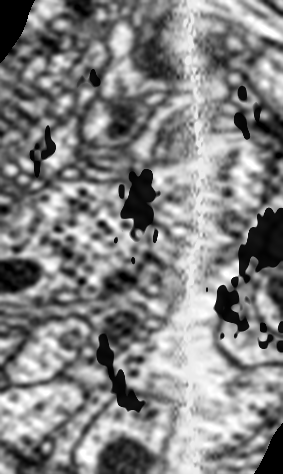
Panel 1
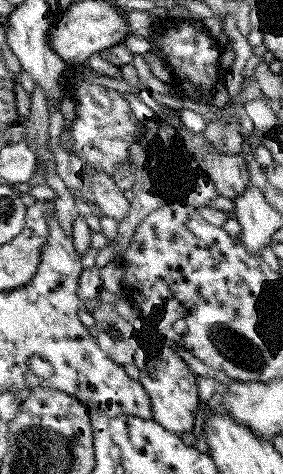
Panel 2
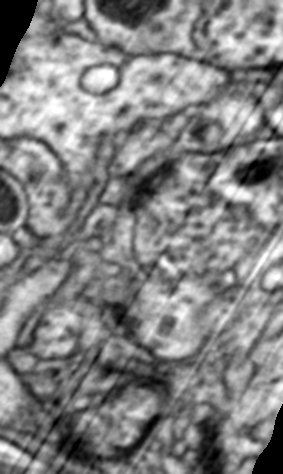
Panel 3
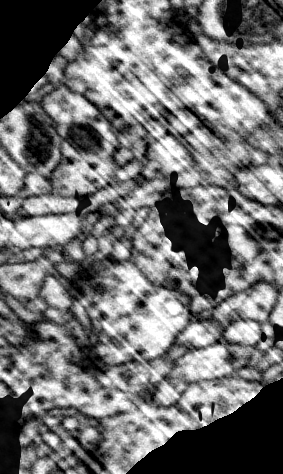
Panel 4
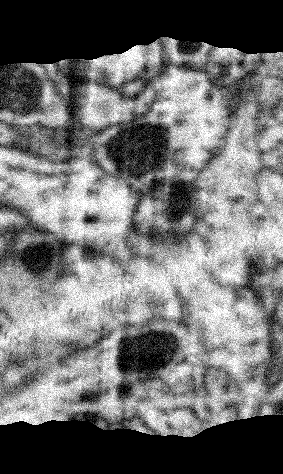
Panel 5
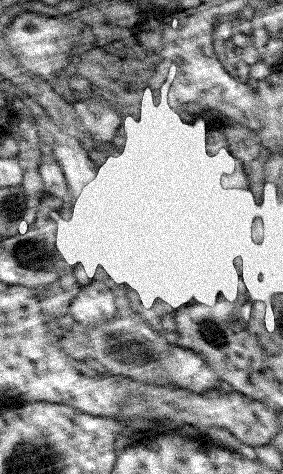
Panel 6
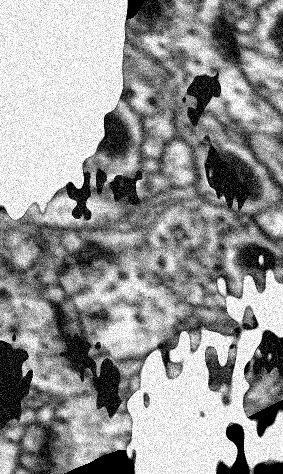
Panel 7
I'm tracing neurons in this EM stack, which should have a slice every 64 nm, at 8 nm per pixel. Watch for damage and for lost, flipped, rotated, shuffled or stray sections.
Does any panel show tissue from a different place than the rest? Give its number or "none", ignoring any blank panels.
5

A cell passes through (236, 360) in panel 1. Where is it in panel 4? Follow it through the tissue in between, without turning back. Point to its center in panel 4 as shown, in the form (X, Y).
(90, 144)

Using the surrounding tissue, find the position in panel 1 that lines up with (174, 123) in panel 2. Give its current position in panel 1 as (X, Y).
(167, 109)

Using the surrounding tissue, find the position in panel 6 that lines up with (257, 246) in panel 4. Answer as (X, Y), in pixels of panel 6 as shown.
(222, 322)

